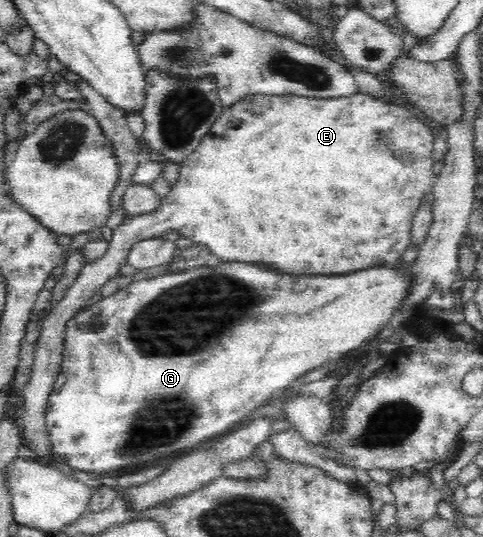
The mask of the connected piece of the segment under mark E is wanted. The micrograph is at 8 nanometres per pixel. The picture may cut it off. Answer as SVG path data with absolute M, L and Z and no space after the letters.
M362 92L342 98L318 99L309 97L298 97L297 95L272 95L272 94L246 94L233 104L225 107L216 121L211 125L208 133L202 136L196 151L187 155L180 164L180 173L174 186L161 202L156 211L148 212L145 215L138 215L128 218L124 223L120 223L114 229L114 235L110 239L108 251L92 262L88 262L80 271L78 279L60 301L53 305L47 318L43 319L39 336L36 340L36 351L34 351L34 361L32 361L31 372L28 383L22 391L22 402L20 403L21 427L23 427L23 443L30 449L36 457L36 461L44 465L54 466L56 463L56 452L52 449L52 441L46 425L46 411L49 395L52 393L53 385L60 374L62 363L62 348L64 336L68 322L80 311L80 307L86 305L92 296L97 294L100 289L113 277L120 276L121 268L127 265L132 247L139 242L170 237L184 237L192 239L194 243L206 245L210 255L218 260L218 263L238 262L238 263L258 263L270 271L276 273L286 273L286 275L346 275L352 274L352 271L372 270L372 267L393 269L397 264L398 258L405 253L410 246L410 229L416 212L421 205L421 199L424 194L431 191L437 175L432 170L432 144L435 135L428 122L422 122L414 110L407 109L404 105L394 102L386 102L382 98L376 98L370 94Z

